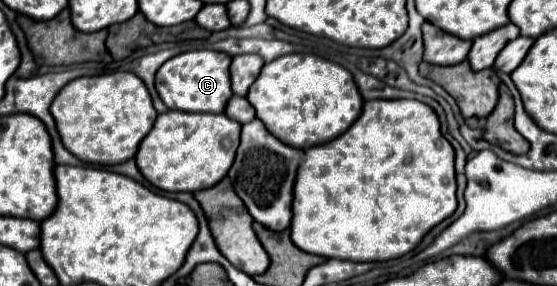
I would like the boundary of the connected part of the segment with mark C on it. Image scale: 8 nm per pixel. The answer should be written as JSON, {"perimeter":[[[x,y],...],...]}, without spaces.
{"perimeter":[[[188,50],[166,60],[156,72],[156,90],[162,102],[170,110],[184,112],[224,112],[226,102],[232,96],[230,88],[230,66],[232,58],[216,50]]]}

